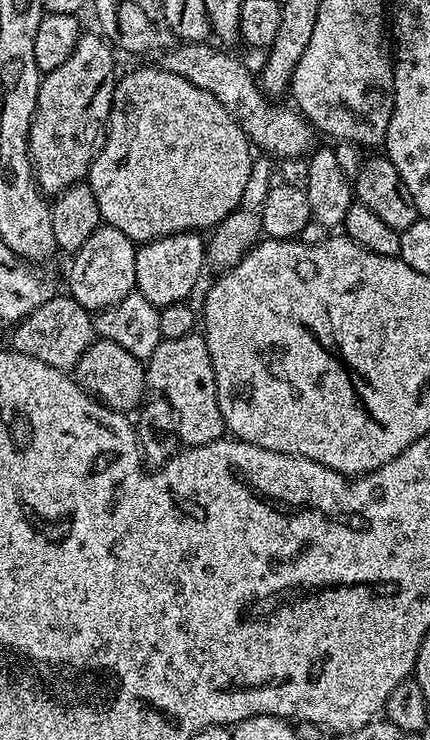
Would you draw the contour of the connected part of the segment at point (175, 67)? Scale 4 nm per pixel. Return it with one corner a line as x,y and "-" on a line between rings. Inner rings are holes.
177,43
167,49
162,56
162,67
170,74
194,82
200,90
206,90
226,106
249,141
268,156
276,156
277,161
299,160
307,157
317,147
317,133
311,124
300,115
295,107
283,108
280,102
273,102
268,93
260,87
254,72
242,61
228,52
223,52
215,43
-
272,103
272,104
271,104
-
260,147
260,148
259,148

